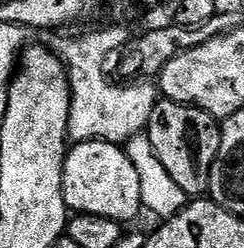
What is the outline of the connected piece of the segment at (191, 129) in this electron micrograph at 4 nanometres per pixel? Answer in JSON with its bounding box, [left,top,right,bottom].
[146,98,221,198]

